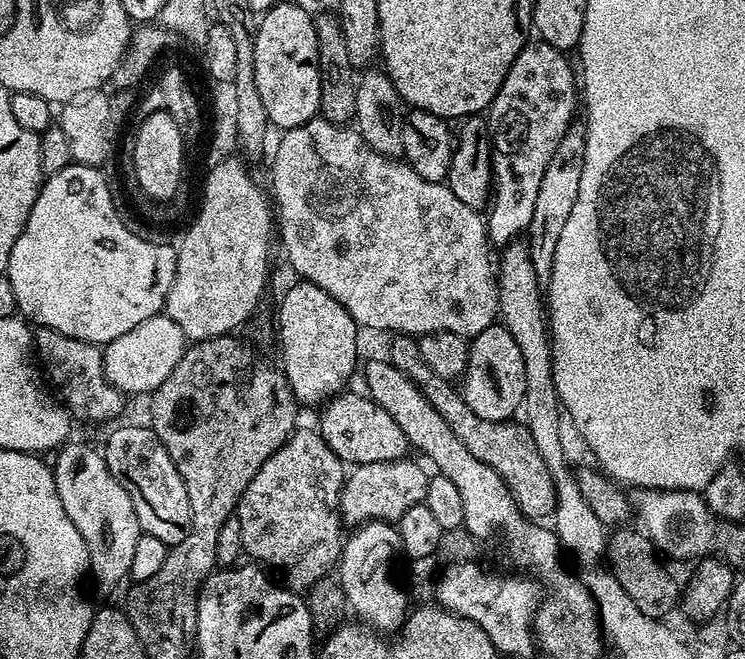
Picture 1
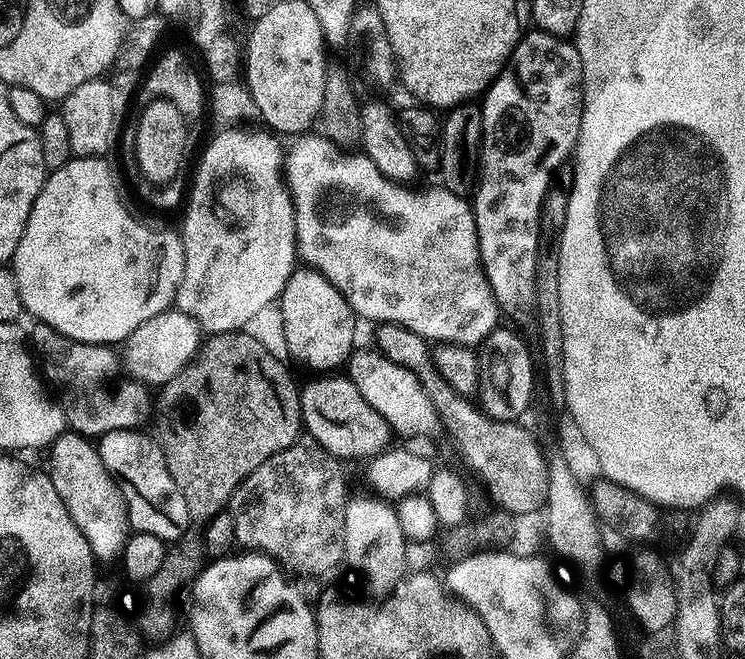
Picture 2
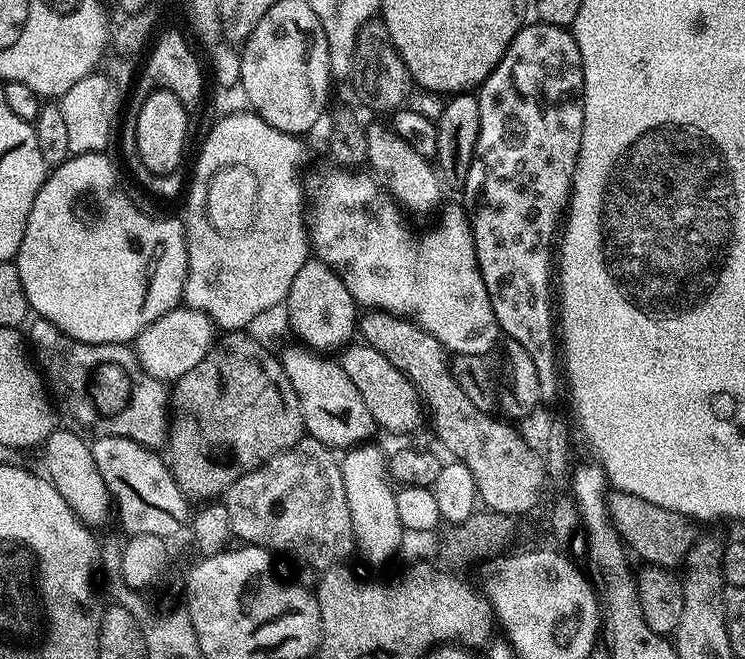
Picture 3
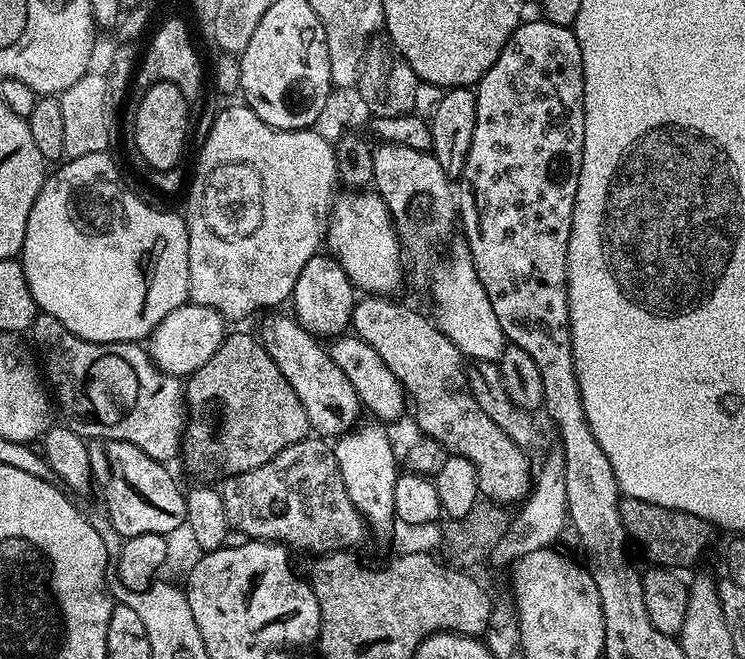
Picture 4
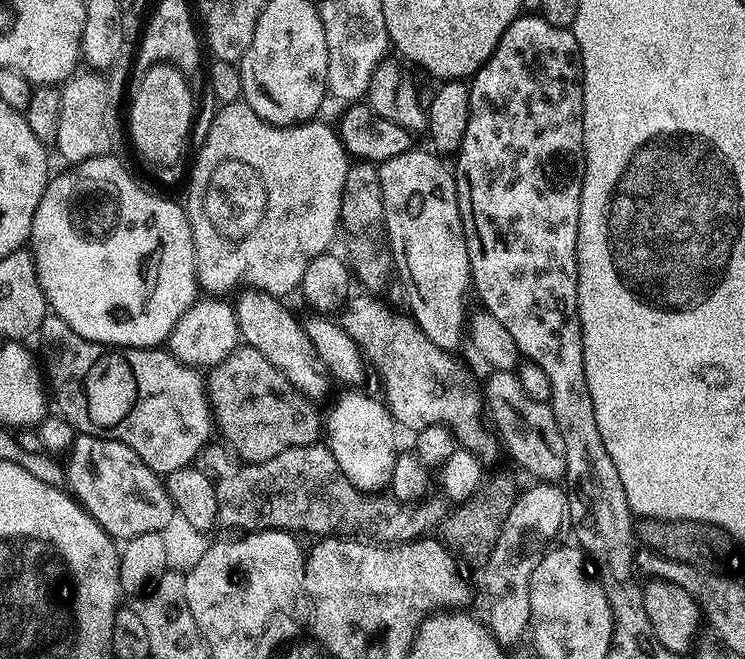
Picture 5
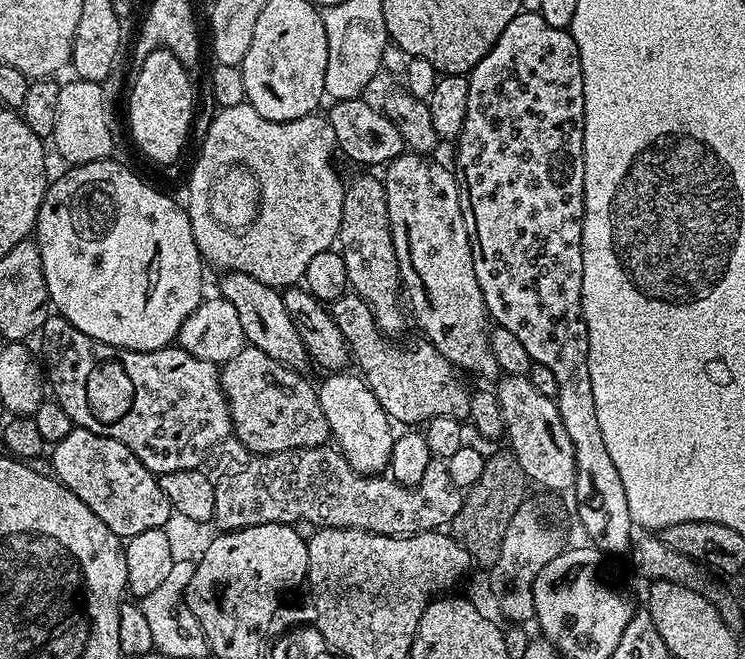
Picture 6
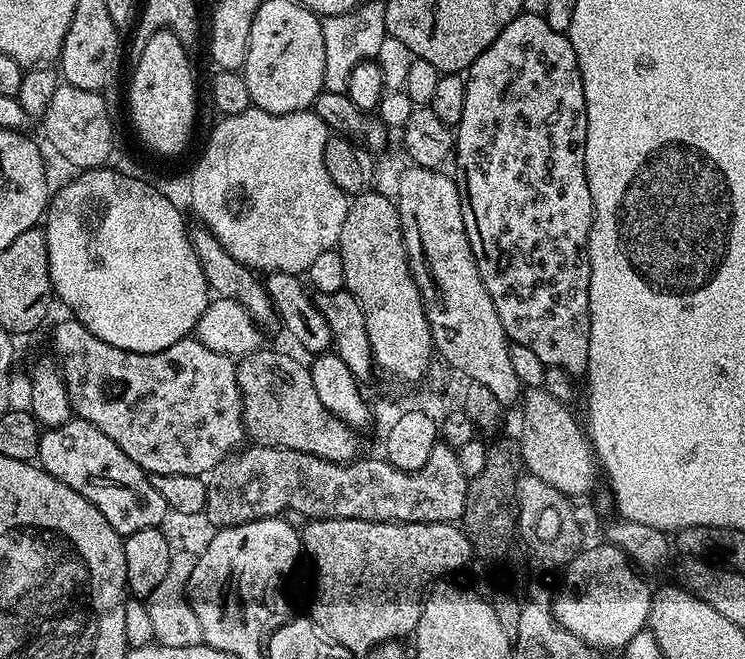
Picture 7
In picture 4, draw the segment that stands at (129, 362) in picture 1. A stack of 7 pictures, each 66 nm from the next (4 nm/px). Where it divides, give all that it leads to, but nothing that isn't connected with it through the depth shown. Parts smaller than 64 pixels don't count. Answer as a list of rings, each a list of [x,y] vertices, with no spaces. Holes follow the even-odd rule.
[[[186,303],[178,310],[170,310],[160,325],[152,331],[146,340],[146,351],[156,365],[169,376],[187,378],[197,372],[210,358],[214,358],[214,350],[222,346],[226,335],[226,321],[219,312],[201,304]]]

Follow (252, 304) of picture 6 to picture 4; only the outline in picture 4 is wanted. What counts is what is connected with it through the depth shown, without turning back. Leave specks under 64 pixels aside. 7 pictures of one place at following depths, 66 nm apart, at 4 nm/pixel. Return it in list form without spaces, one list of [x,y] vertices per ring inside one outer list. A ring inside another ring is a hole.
[[[291,315],[272,316],[258,331],[264,349],[274,358],[278,370],[282,370],[282,378],[294,386],[302,406],[306,410],[308,427],[313,433],[324,438],[339,438],[357,427],[361,419],[362,405],[358,394],[354,394],[354,386],[350,386],[350,378],[338,370],[332,361],[329,349],[324,348],[319,339],[305,330]]]

